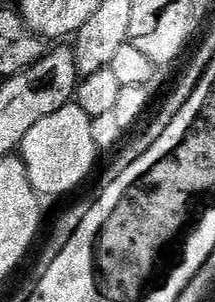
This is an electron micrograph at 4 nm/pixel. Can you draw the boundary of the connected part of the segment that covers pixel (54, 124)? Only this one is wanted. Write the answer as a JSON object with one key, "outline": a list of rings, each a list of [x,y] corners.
{"outline":[[[76,102],[65,104],[55,114],[47,114],[23,138],[19,149],[22,162],[27,166],[27,178],[38,196],[61,196],[72,188],[77,188],[89,176],[93,163],[97,160],[99,149],[92,138],[92,122]]]}

